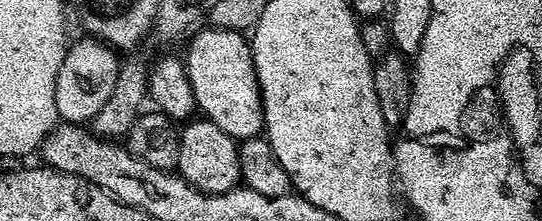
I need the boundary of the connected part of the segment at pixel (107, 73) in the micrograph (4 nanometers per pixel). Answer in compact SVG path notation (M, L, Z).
M100 39L74 41L65 50L65 58L55 79L57 116L65 123L89 123L93 116L111 99L119 68L118 54Z

